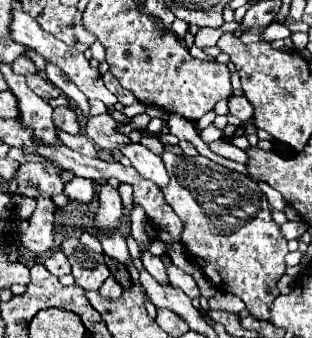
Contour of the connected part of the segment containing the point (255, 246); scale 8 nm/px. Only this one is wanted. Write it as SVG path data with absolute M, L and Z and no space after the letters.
M163 152L161 158L171 176L169 186L161 190L169 206L175 210L177 216L181 216L185 224L181 240L187 246L187 250L195 256L195 262L201 266L205 276L213 282L213 286L219 292L235 294L245 302L253 318L269 320L269 308L273 300L279 296L277 280L285 274L283 258L289 250L287 250L287 240L281 234L281 228L271 218L267 196L245 174L219 166L205 156L177 156L171 152Z

